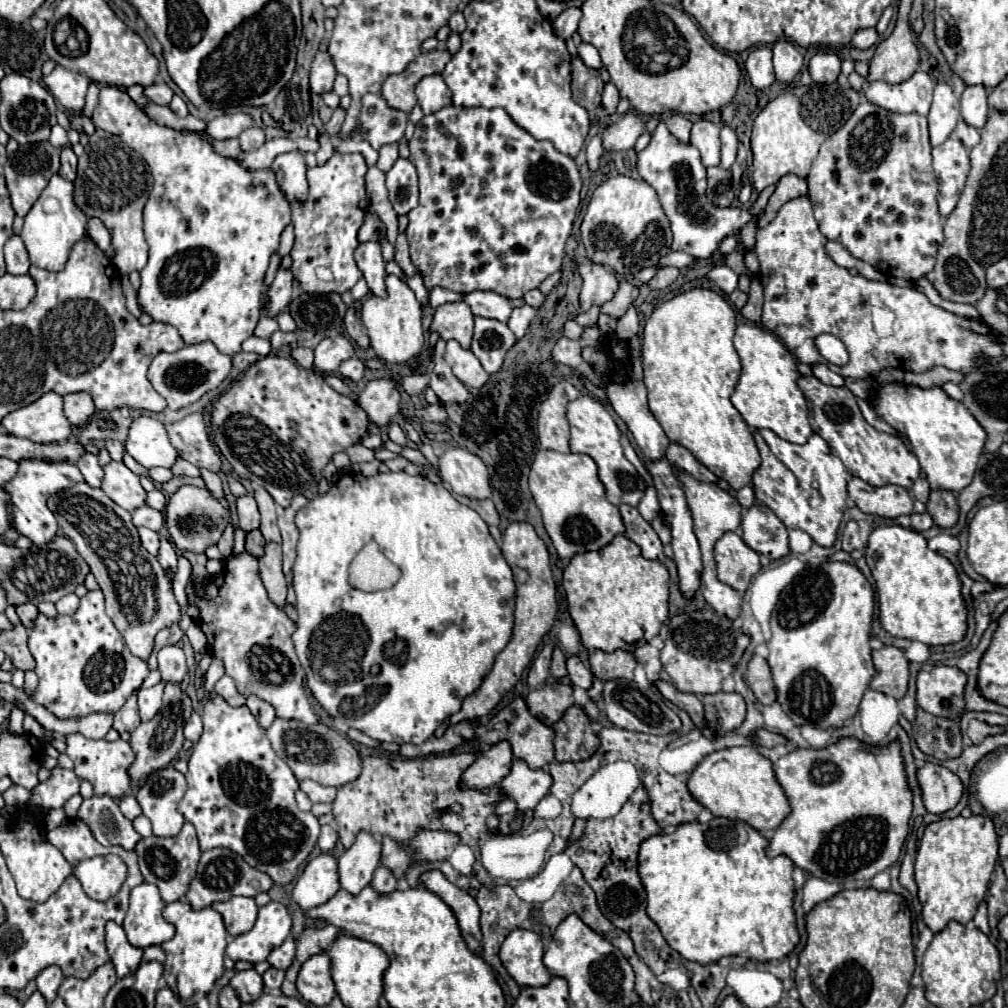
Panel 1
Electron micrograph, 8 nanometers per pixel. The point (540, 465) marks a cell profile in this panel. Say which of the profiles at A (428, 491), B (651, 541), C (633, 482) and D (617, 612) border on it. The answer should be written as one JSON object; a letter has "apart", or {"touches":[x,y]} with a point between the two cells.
{"A":"apart","B":{"touches":[622,519]},"C":{"touches":[598,475]},"D":{"touches":[595,550]}}

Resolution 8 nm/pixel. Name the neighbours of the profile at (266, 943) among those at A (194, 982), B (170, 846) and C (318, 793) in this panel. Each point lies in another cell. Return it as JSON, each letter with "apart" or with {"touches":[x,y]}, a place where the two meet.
{"A":{"touches":[226,946]},"B":"apart","C":"apart"}

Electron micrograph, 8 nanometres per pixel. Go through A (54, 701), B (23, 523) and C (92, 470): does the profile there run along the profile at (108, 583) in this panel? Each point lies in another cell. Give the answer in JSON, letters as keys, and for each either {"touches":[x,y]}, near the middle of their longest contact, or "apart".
{"A":{"touches":[118,630]},"B":{"touches":[49,508]},"C":{"touches":[90,486]}}

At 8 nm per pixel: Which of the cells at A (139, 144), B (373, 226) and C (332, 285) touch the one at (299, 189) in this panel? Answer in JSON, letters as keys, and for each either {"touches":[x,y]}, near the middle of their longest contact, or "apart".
{"A":{"touches":[279,186]},"B":"apart","C":{"touches":[308,190]}}

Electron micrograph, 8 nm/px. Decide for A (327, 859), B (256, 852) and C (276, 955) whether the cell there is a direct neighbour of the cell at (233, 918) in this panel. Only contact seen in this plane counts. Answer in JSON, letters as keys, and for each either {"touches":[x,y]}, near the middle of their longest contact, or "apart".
{"A":"apart","B":"apart","C":"apart"}

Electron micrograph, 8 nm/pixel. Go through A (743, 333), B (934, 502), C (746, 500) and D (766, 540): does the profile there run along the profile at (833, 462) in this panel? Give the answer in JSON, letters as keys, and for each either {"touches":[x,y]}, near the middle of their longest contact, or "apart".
{"A":{"touches":[784,438]},"B":"apart","C":{"touches":[753,492]},"D":{"touches":[774,513]}}

